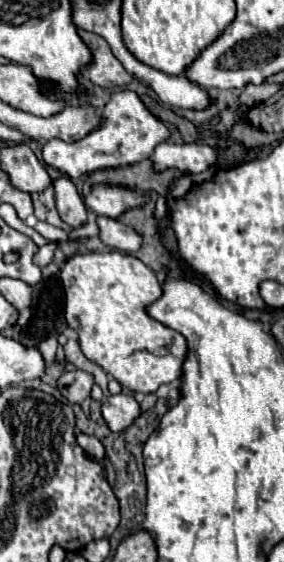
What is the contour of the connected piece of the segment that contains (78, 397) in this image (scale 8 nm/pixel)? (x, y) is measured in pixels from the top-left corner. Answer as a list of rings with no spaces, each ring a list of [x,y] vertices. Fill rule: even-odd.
[[[73,370],[73,372],[65,372],[59,380],[57,380],[57,388],[59,392],[69,400],[69,402],[77,402],[81,404],[89,394],[91,394],[91,386],[93,386],[93,376],[81,370]]]

